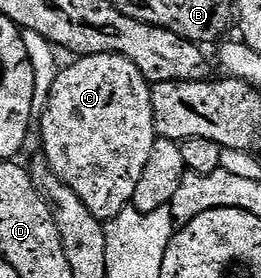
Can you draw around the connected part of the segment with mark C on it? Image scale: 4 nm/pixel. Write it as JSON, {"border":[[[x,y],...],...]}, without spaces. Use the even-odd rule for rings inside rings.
{"border":[[[85,54],[76,57],[72,62],[75,62],[72,66],[64,65],[60,69],[51,89],[49,100],[42,107],[43,123],[40,124],[39,130],[43,133],[43,154],[47,157],[46,165],[63,181],[63,185],[73,188],[73,192],[77,192],[77,196],[81,196],[81,204],[85,204],[85,208],[89,208],[89,212],[93,212],[93,216],[97,216],[100,222],[106,224],[132,205],[137,192],[137,180],[141,180],[141,172],[145,172],[145,164],[149,164],[149,156],[153,152],[153,144],[157,135],[153,100],[151,99],[152,83],[143,77],[142,72],[130,60],[120,54]]]}

